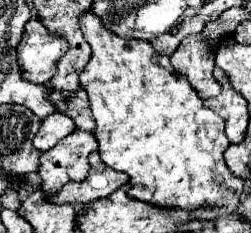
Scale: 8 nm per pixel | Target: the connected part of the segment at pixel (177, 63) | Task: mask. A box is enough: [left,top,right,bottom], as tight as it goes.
[171,35,221,99]

